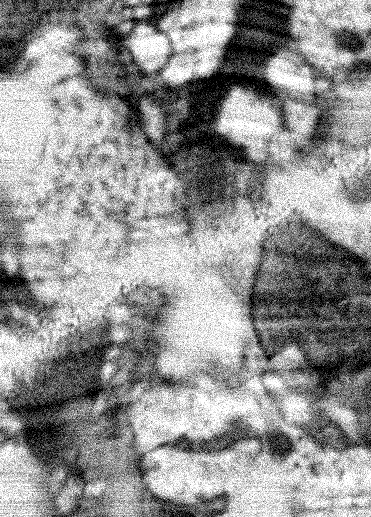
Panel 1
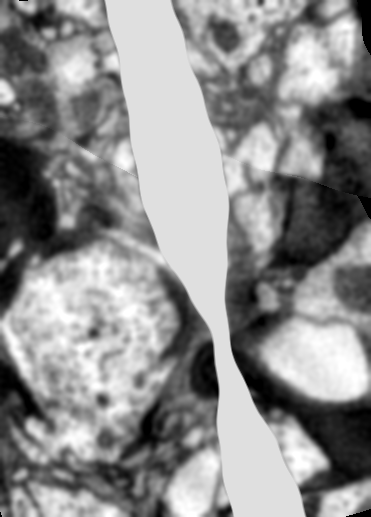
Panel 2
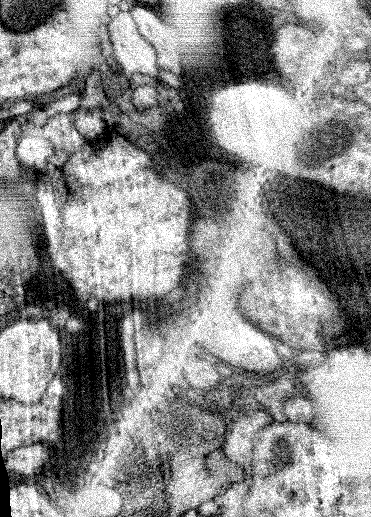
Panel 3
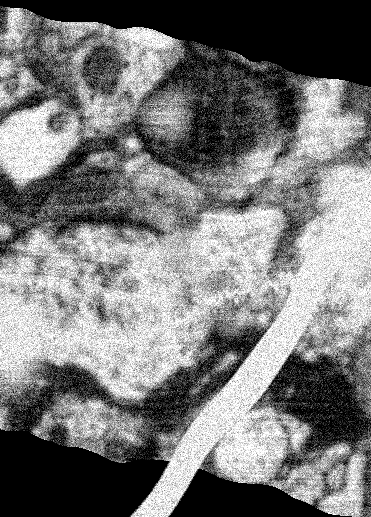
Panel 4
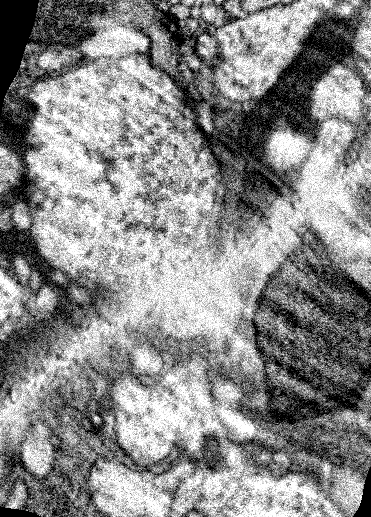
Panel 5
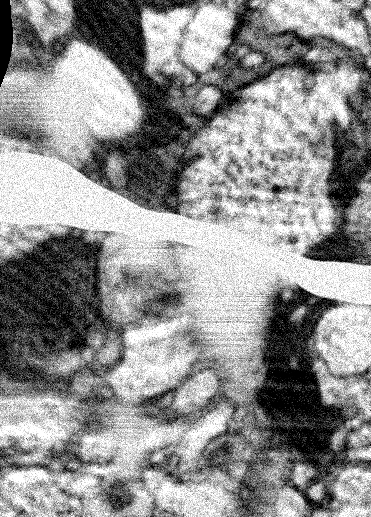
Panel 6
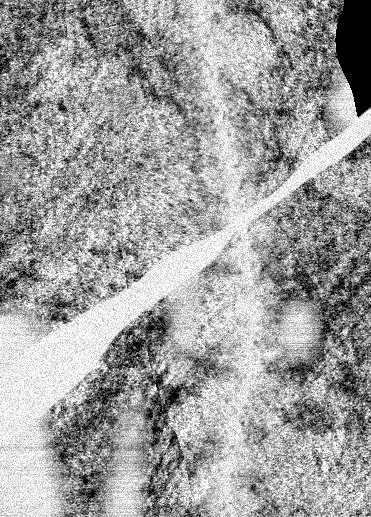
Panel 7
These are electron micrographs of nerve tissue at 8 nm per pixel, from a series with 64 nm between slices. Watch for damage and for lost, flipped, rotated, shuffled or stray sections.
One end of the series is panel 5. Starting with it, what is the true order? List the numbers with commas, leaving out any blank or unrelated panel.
5, 1, 7, 4, 6, 2, 3

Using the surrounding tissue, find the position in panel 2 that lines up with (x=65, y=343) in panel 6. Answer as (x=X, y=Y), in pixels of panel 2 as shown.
(x=326, y=158)

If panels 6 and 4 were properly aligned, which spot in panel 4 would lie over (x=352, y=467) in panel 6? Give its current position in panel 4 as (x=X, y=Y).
(x=367, y=470)

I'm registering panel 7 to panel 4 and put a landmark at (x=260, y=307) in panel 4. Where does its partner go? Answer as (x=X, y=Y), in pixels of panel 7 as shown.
(x=146, y=387)

